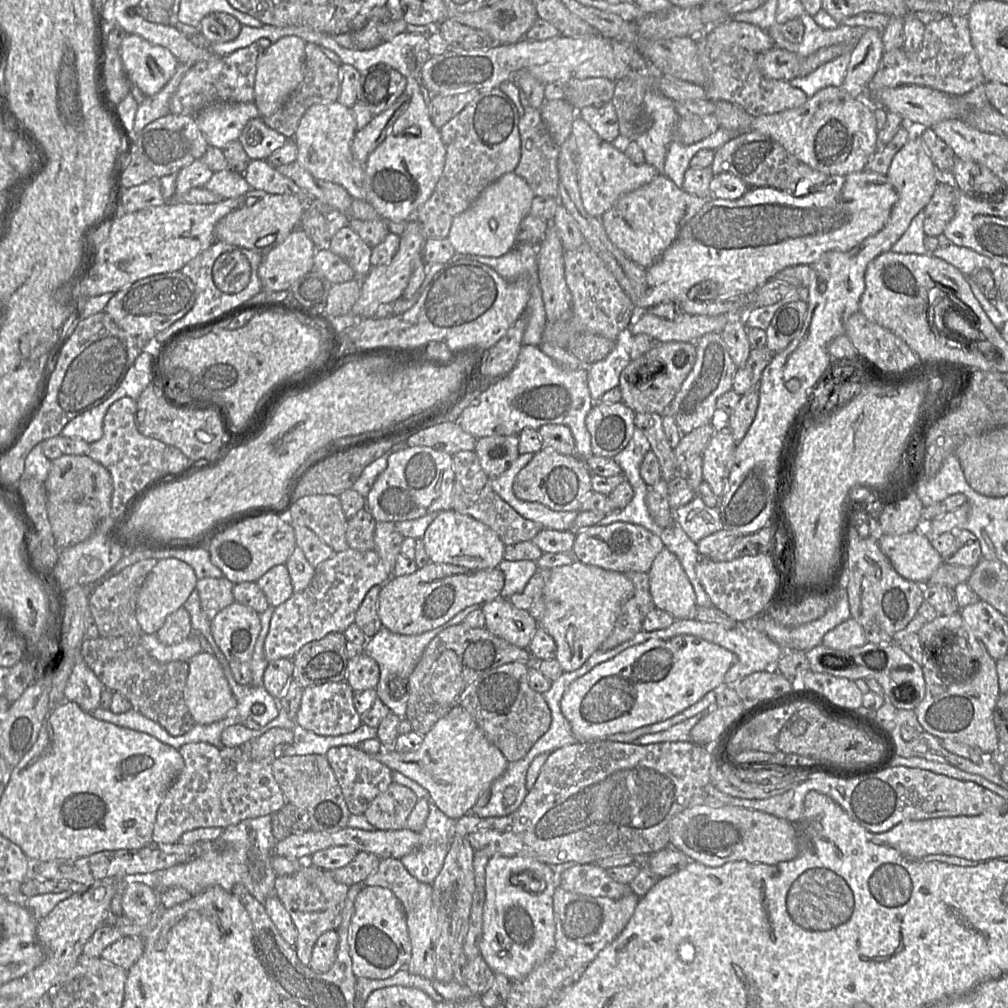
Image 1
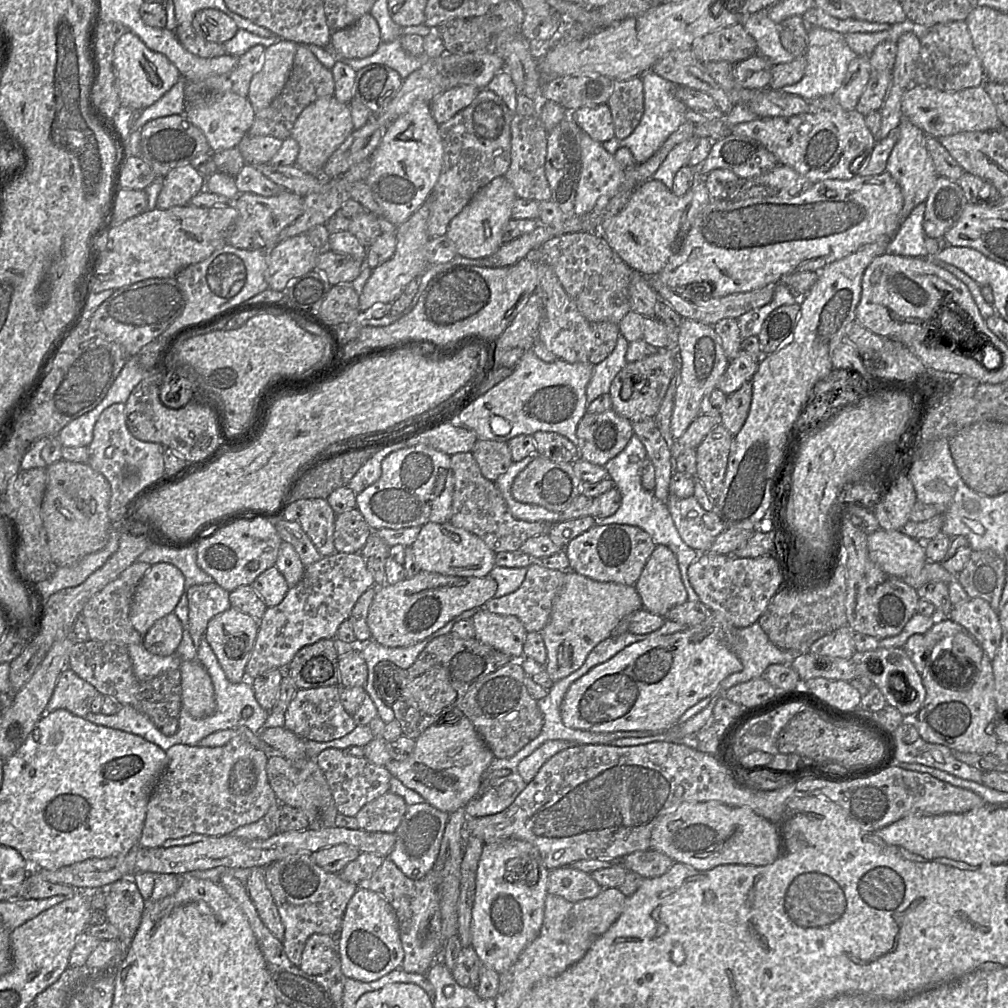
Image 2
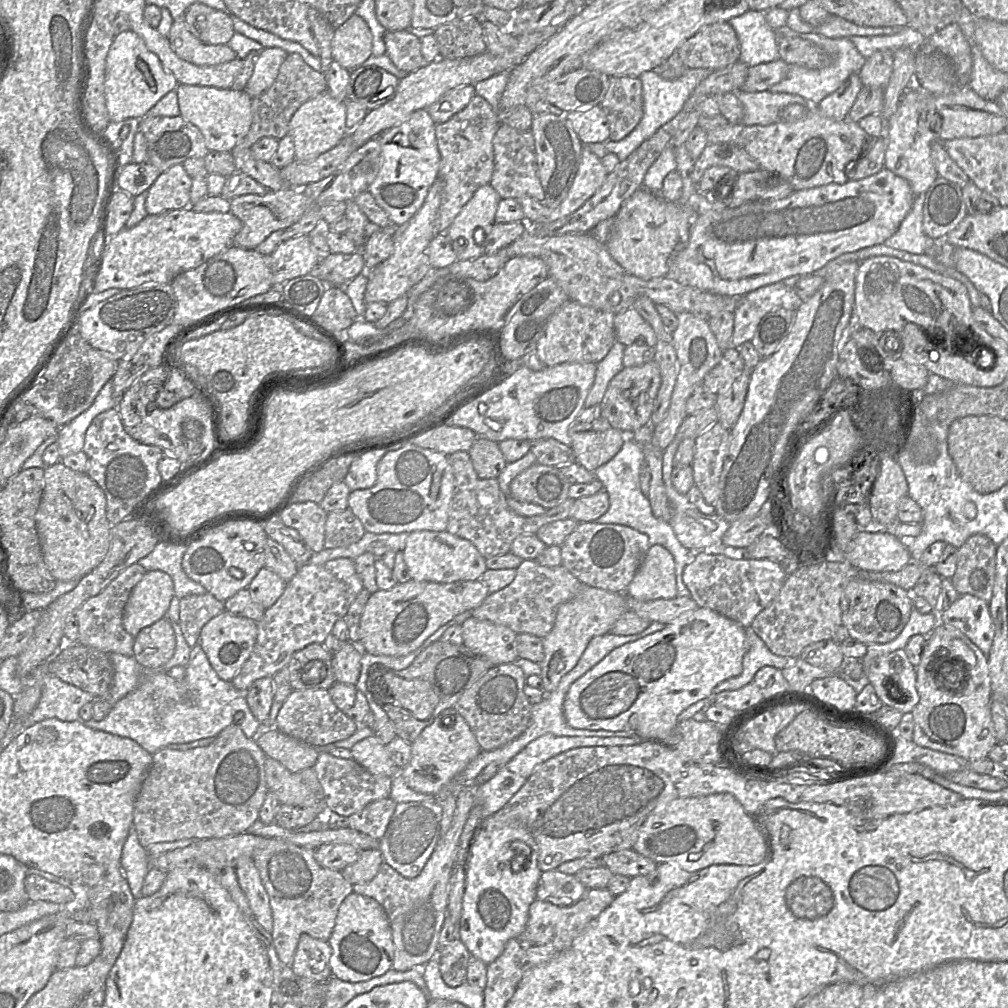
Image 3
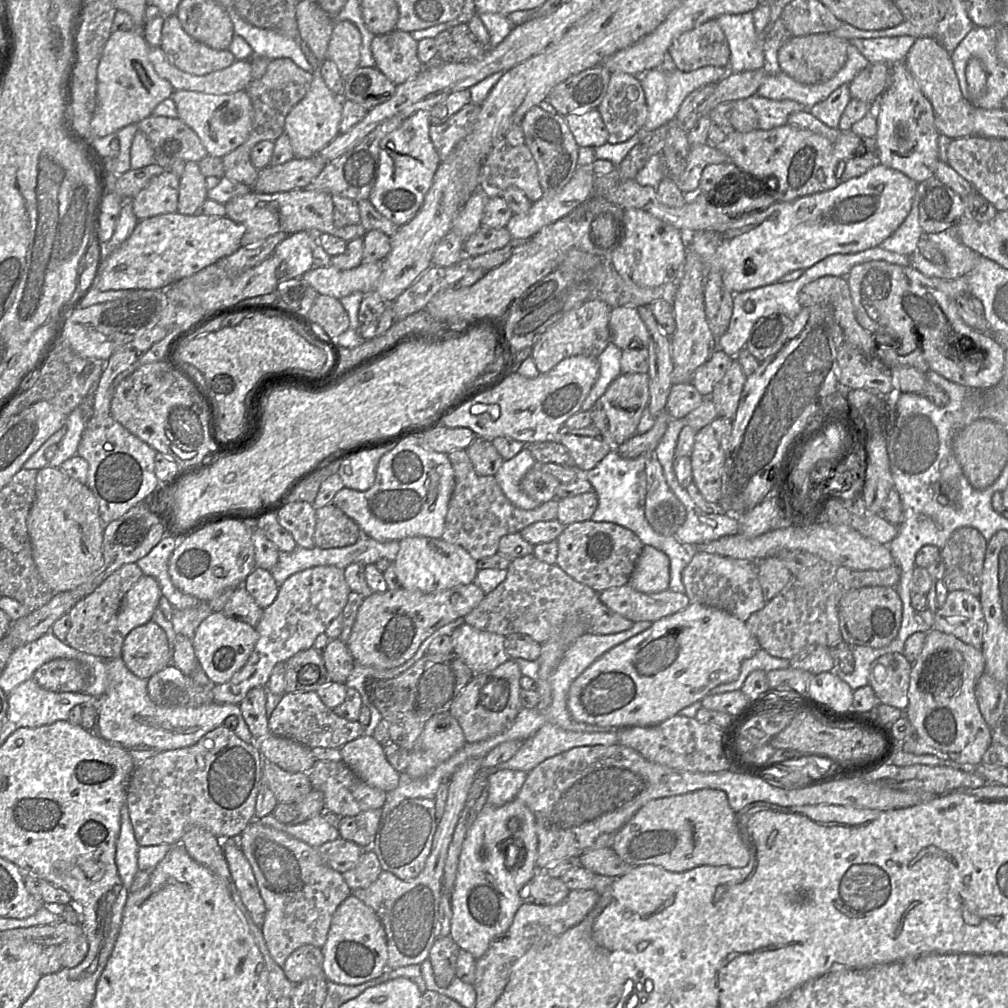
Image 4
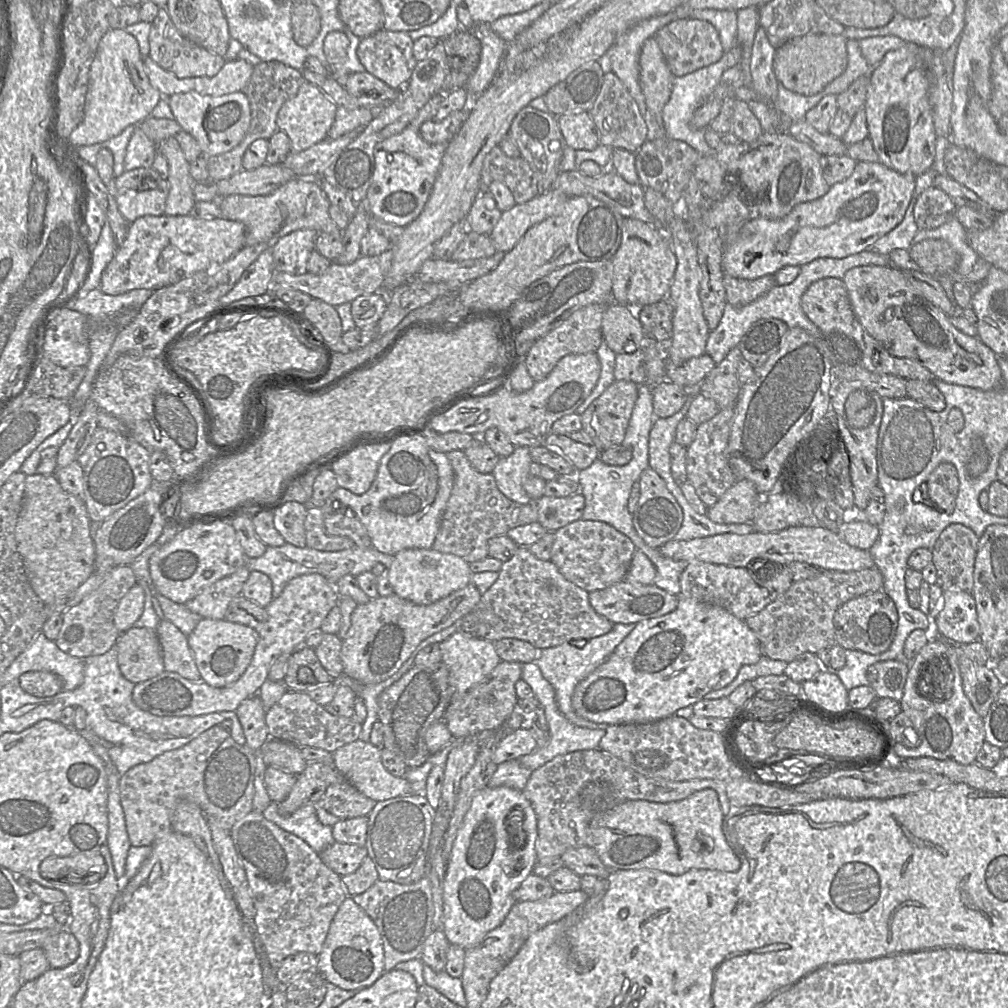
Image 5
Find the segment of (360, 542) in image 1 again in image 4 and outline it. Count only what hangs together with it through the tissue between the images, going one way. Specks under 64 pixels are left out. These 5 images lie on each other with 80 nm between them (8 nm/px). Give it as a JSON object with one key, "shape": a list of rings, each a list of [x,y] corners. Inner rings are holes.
{"shape":[[[333,504],[316,510],[315,547],[331,549],[351,546],[361,537],[358,524]]]}

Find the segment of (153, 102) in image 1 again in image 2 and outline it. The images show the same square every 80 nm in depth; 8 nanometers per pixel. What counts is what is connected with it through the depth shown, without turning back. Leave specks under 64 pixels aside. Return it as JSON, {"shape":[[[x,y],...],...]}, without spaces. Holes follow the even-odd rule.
{"shape":[[[180,77],[159,100],[143,109],[134,125],[131,126],[131,132],[141,130],[149,121],[159,117],[170,116],[173,114],[184,114],[185,110],[185,88],[186,79]]]}

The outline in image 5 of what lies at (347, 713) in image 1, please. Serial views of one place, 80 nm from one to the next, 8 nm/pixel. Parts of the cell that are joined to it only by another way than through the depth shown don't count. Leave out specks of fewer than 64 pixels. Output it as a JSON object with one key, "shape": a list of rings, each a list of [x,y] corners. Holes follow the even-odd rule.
{"shape":[[[287,690],[276,704],[266,710],[265,722],[270,738],[287,741],[299,747],[320,748],[331,753],[358,740],[362,732],[362,724],[354,718],[332,715],[305,692],[290,690]]]}

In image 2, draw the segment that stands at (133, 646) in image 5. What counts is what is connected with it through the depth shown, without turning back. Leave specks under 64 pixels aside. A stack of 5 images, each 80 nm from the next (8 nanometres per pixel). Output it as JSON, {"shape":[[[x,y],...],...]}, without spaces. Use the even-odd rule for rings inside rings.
{"shape":[[[171,612],[159,619],[143,637],[144,647],[152,654],[169,656],[176,652],[183,637],[183,626]]]}

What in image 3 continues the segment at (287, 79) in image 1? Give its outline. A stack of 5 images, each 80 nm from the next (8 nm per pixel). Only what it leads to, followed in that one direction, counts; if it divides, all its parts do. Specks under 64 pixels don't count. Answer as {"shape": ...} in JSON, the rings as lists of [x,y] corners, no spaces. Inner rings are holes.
{"shape":[[[278,47],[264,48],[260,51],[244,91],[254,98],[268,89],[274,83],[287,56],[288,53]]]}

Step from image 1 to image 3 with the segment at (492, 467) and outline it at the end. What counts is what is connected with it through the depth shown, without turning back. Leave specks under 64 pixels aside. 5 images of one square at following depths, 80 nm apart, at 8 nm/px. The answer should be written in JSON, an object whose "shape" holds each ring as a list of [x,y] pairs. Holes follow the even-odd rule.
{"shape":[[[477,437],[468,453],[481,479],[497,479],[508,464],[498,443],[484,437]]]}

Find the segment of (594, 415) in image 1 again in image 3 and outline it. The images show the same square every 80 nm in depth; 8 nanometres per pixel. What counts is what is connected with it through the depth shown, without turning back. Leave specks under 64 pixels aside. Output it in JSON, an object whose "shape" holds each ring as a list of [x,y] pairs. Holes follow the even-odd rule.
{"shape":[[[601,417],[592,422],[573,422],[568,430],[575,462],[593,472],[622,448],[627,435]]]}

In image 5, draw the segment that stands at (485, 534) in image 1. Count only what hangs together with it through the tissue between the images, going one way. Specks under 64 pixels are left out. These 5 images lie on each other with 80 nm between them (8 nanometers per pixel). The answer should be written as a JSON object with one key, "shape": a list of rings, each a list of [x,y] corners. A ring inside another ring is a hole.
{"shape":[[[404,549],[394,555],[388,579],[394,594],[418,605],[432,604],[471,583],[470,565],[459,556],[429,549]]]}

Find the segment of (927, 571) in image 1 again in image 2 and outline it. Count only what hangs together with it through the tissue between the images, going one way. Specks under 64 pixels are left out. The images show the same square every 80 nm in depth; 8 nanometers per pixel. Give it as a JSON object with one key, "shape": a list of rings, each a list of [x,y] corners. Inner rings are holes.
{"shape":[[[880,528],[868,535],[867,548],[873,562],[898,578],[916,576],[928,561],[924,542],[900,530]]]}

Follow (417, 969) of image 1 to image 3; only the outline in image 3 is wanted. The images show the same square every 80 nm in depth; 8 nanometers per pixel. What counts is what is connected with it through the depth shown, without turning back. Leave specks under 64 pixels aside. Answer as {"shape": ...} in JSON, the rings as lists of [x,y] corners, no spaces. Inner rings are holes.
{"shape":[[[473,789],[461,790],[456,796],[456,808],[449,829],[439,837],[432,855],[416,878],[405,878],[383,861],[371,881],[353,885],[354,893],[376,900],[388,916],[395,948],[393,970],[422,968],[439,949],[440,931],[448,915],[449,880],[460,835],[472,807]]]}

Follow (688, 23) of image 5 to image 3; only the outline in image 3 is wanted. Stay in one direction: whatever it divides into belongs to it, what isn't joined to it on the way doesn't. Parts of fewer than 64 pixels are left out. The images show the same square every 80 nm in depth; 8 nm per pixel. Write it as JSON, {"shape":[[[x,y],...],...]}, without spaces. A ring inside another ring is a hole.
{"shape":[[[728,22],[706,25],[688,38],[676,51],[688,69],[724,69],[739,60],[740,44]]]}

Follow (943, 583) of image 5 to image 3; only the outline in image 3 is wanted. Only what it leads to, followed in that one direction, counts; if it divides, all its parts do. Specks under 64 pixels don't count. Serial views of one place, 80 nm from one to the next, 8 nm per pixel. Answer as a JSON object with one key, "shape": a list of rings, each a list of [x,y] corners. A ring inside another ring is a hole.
{"shape":[[[974,534],[957,550],[957,568],[951,577],[956,591],[989,603],[995,581],[995,545],[987,536]]]}

